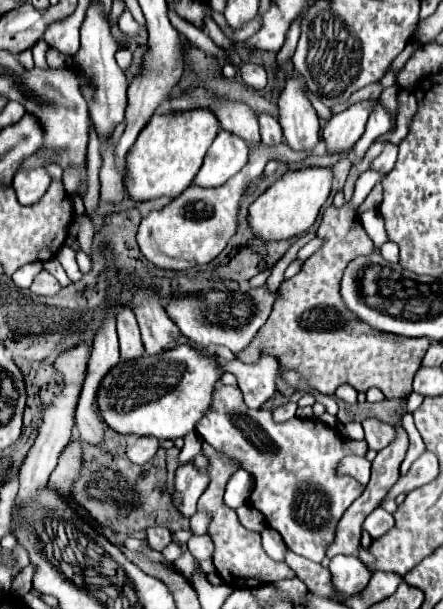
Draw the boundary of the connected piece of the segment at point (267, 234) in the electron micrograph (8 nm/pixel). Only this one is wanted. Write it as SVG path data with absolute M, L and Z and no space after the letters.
M302 168L282 176L248 208L248 224L254 230L254 236L260 238L262 242L288 240L300 236L314 224L322 204L330 196L330 186L332 186L330 168Z

